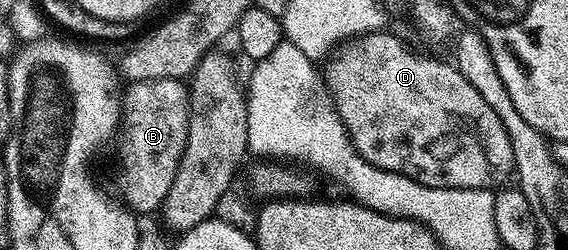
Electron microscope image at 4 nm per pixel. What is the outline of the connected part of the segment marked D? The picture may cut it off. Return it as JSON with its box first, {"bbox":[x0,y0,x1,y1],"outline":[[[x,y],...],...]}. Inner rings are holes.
{"bbox":[325,31,515,190],"outline":[[[388,31],[366,33],[352,40],[350,44],[342,50],[344,53],[328,67],[327,73],[325,69],[325,80],[331,94],[332,102],[335,110],[339,112],[339,118],[343,120],[347,134],[351,136],[351,142],[355,150],[369,163],[373,163],[373,167],[381,167],[385,171],[400,173],[409,179],[413,179],[417,183],[421,183],[425,187],[498,190],[500,186],[506,182],[503,180],[505,180],[507,176],[510,178],[512,174],[514,174],[515,160],[513,159],[513,147],[509,143],[509,135],[505,131],[501,119],[497,119],[497,113],[493,111],[493,107],[489,107],[489,103],[485,103],[485,99],[481,99],[480,93],[473,88],[473,83],[469,83],[469,79],[465,79],[465,75],[461,75],[461,71],[455,68],[454,64],[447,62],[446,65],[445,62],[437,61],[433,57],[421,57],[417,53],[410,53],[410,51],[403,46],[401,38],[394,37],[393,34],[387,32]]]}

